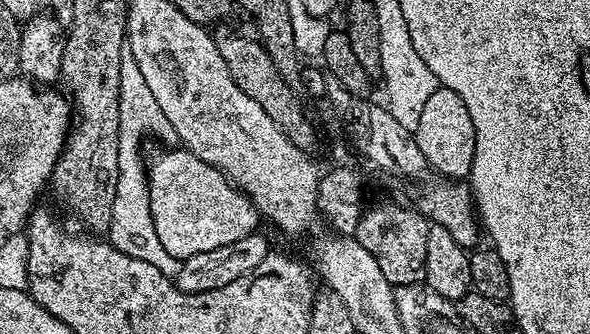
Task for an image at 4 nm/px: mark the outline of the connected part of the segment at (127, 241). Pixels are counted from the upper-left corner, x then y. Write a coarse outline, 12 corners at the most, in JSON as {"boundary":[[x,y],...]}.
{"boundary":[[146,93],[119,132],[119,184],[108,241],[176,276],[151,220],[141,134],[174,137]]}

